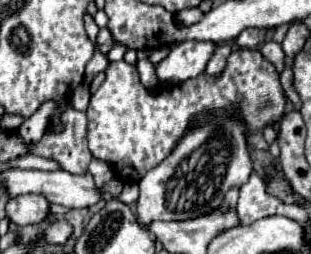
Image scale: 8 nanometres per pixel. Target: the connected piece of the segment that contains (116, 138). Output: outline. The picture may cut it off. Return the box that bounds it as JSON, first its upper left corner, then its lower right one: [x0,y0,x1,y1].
[87,48,287,182]

